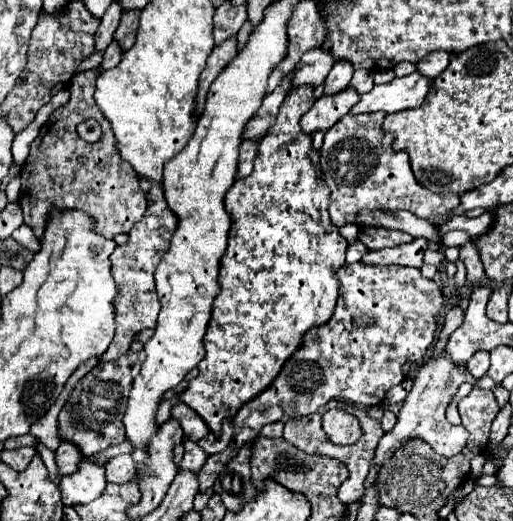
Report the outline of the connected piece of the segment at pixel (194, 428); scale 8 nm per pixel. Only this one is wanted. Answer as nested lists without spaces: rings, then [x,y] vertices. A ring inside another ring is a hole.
[[[183,403],[173,405],[171,417],[179,421],[181,429],[185,431],[185,439],[189,439],[189,441],[199,441],[209,433],[209,429],[207,429],[207,425],[203,425],[201,417],[193,409],[187,409]]]

